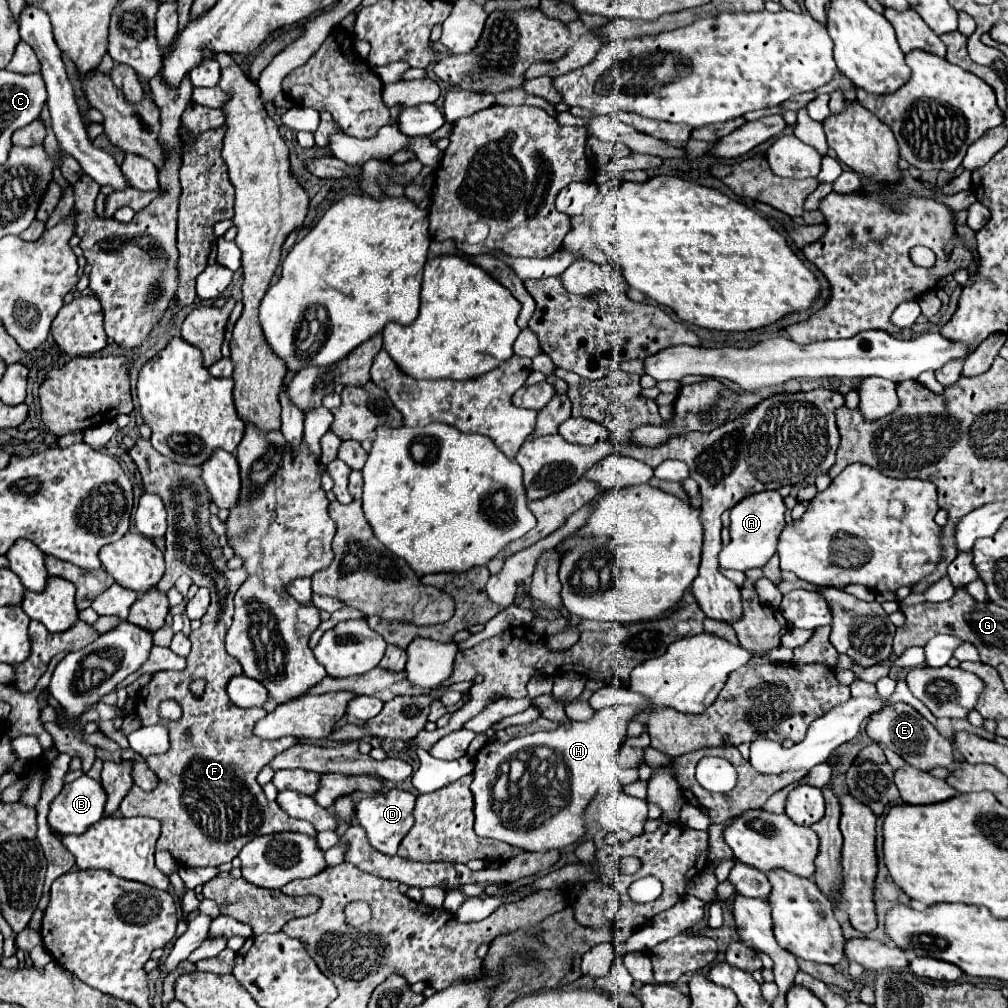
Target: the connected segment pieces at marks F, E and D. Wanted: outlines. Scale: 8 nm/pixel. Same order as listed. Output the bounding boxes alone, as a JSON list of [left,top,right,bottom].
[[119,439,317,867],[867,703,955,771],[357,789,417,855]]

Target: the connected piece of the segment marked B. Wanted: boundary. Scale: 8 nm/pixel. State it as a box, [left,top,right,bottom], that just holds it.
[49,775,107,835]

